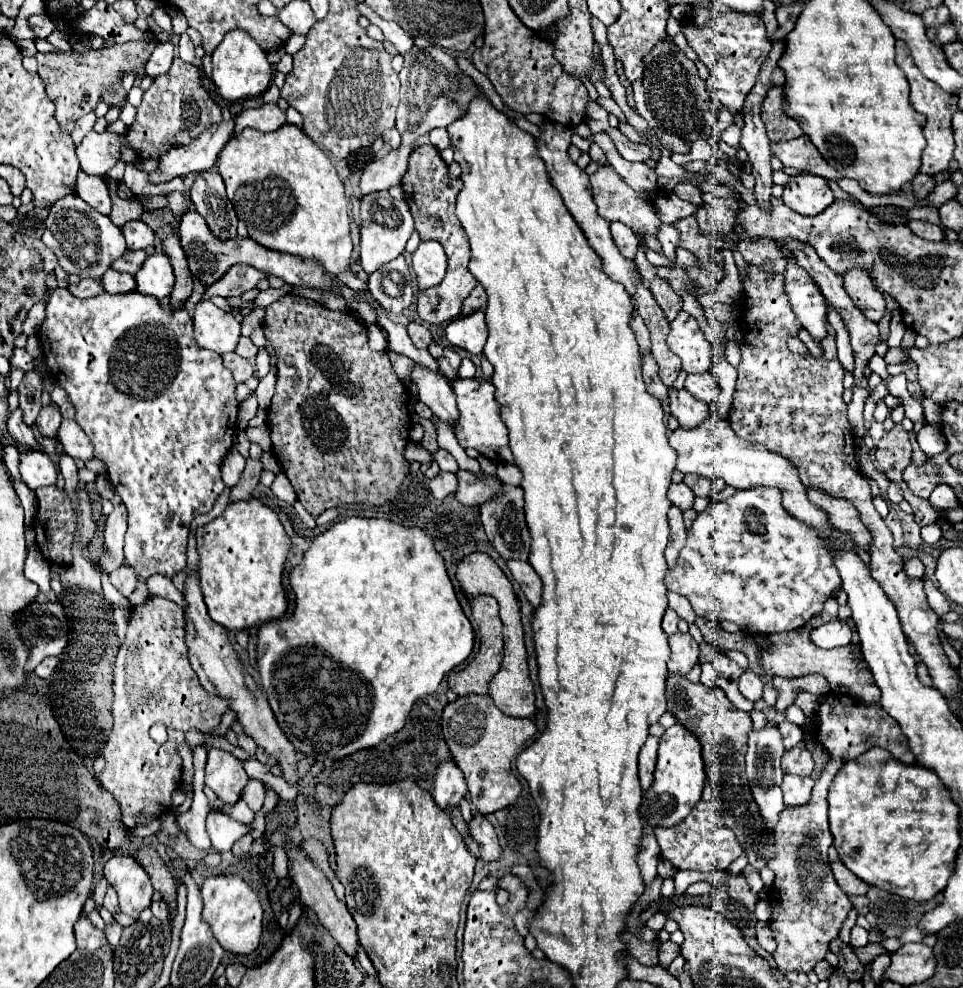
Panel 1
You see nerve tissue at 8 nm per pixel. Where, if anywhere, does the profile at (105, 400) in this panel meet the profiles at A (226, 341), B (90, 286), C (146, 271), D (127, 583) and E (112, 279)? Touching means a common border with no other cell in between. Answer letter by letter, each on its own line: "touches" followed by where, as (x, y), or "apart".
A: touches (198, 344)
B: touches (81, 297)
C: touches (147, 294)
D: touches (133, 568)
E: touches (119, 293)

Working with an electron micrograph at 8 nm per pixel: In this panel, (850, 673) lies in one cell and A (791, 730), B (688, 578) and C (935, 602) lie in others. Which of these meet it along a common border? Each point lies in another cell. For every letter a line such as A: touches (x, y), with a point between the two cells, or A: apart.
A: apart
B: touches (784, 630)
C: apart

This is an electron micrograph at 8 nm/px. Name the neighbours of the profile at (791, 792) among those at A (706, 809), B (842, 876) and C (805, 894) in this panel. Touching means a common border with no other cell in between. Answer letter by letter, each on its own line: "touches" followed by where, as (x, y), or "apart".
A: apart
B: apart
C: touches (807, 801)

